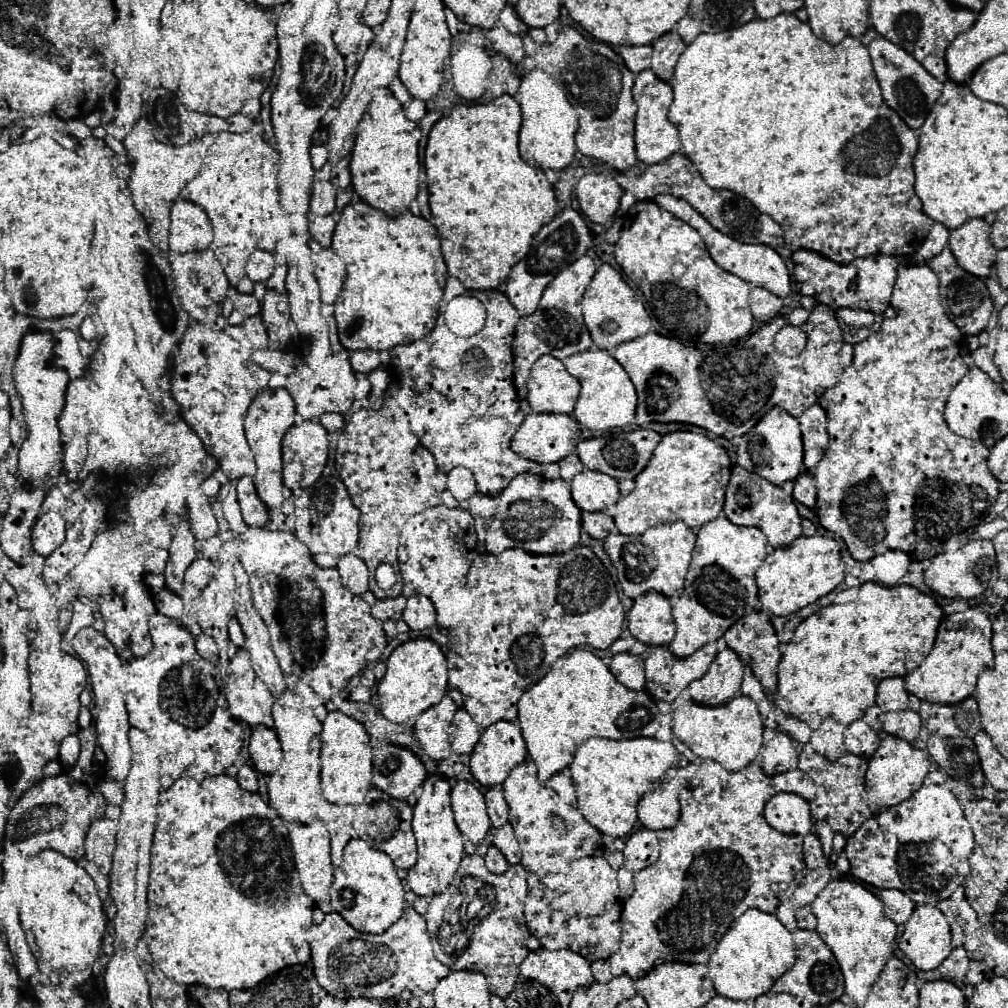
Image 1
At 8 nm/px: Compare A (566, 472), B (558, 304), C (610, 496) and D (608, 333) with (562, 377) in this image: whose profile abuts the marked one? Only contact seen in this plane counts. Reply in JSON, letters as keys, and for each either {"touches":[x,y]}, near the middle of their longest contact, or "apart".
{"A":"apart","B":{"touches":[534,364]},"C":"apart","D":"apart"}

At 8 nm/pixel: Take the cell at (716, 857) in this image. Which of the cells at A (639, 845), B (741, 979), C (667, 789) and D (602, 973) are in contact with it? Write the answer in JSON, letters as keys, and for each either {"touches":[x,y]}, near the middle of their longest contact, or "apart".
{"A":{"touches":[656,858]},"B":{"touches":[734,924]},"C":{"touches":[679,813]},"D":{"touches":[610,968]}}

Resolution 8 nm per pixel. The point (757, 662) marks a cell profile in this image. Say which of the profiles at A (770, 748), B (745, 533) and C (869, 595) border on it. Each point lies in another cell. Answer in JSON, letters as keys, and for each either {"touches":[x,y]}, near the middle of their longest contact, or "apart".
{"A":"apart","B":{"touches":[736,622]},"C":{"touches":[776,676]}}

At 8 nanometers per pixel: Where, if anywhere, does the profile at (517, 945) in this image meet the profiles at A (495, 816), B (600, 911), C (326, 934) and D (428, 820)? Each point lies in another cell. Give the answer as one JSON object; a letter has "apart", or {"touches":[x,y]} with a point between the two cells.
{"A":"apart","B":{"touches":[523,914]},"C":{"touches":[432,946]},"D":{"touches":[451,881]}}

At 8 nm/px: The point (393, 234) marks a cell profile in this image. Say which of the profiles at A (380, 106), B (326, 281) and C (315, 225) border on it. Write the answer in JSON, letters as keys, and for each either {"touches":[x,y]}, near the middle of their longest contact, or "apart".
{"A":{"touches":[382,212]},"B":{"touches":[346,271]},"C":{"touches":[334,232]}}

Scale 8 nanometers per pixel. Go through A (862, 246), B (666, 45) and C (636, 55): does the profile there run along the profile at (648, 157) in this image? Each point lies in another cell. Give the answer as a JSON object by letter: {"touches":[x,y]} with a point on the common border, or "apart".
{"A":{"touches":[671,122]},"B":{"touches":[658,78]},"C":{"touches":[642,70]}}

